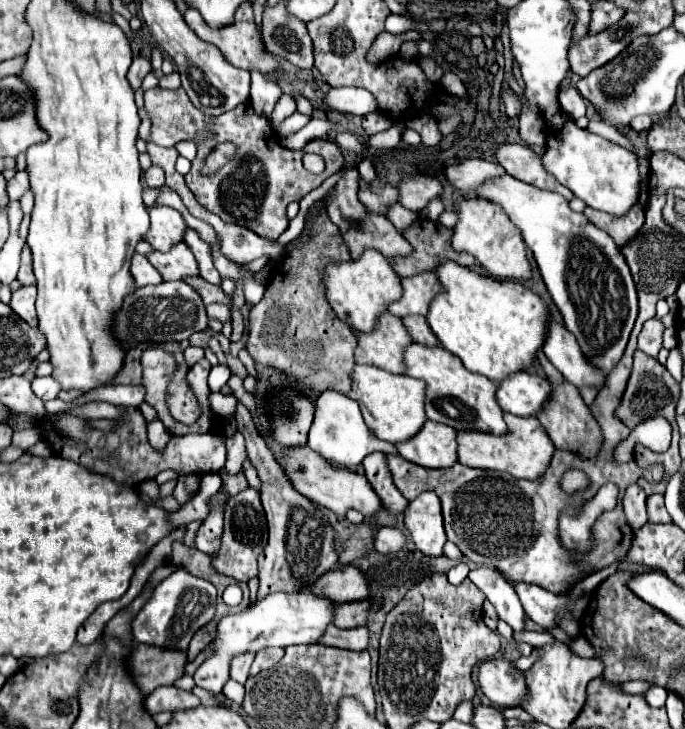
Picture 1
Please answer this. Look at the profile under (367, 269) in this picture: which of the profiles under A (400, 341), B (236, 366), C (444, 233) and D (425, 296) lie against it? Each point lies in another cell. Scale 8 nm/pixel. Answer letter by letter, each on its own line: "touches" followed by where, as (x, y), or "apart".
A: touches (374, 325)
B: apart
C: touches (395, 270)
D: touches (398, 298)

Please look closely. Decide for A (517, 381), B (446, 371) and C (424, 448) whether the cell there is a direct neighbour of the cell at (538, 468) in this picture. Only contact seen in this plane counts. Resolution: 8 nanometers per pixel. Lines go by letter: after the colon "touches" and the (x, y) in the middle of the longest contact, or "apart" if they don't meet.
A: touches (520, 416)
B: touches (489, 432)
C: touches (457, 447)

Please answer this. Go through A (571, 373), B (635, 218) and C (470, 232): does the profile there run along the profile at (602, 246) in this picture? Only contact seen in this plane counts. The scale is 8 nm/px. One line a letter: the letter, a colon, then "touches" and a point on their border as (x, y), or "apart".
A: touches (582, 352)
B: touches (602, 230)
C: touches (506, 217)

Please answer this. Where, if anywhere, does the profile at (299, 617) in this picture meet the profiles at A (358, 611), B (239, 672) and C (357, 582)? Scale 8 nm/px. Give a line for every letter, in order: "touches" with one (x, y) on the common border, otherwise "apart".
A: touches (334, 614)
B: touches (234, 657)
C: touches (323, 595)

